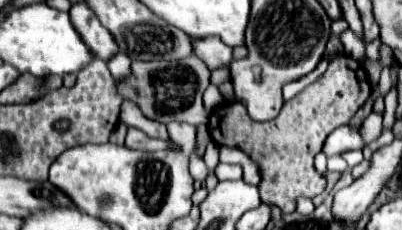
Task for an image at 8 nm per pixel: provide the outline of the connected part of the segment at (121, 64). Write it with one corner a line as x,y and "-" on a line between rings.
118,51
116,53
116,57
112,57
112,61
108,59
108,69
110,69
110,73
112,73
112,77
116,79
116,77
124,77
124,73
128,73
128,65
130,65
132,61
122,53
122,51

